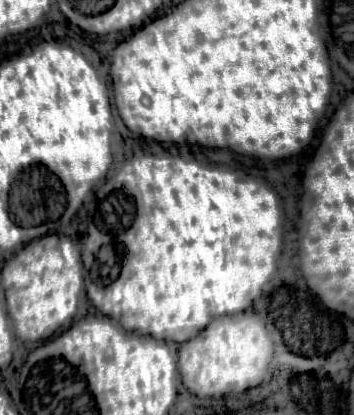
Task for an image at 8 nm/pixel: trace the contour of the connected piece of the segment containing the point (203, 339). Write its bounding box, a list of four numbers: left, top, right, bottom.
[178,311,274,399]

